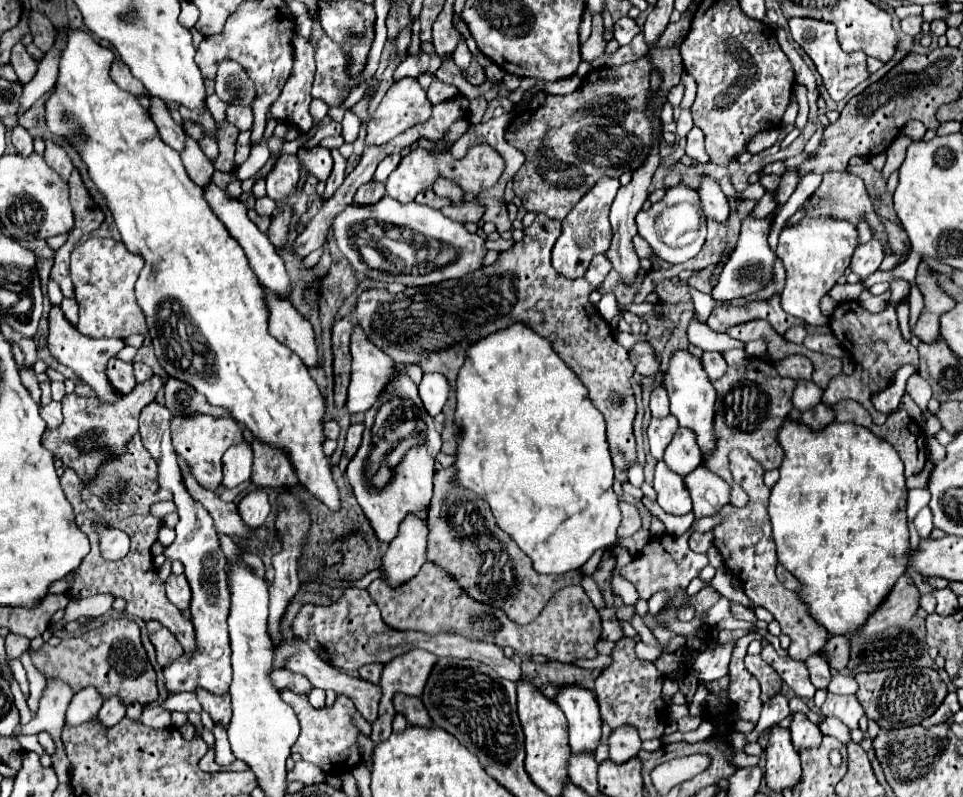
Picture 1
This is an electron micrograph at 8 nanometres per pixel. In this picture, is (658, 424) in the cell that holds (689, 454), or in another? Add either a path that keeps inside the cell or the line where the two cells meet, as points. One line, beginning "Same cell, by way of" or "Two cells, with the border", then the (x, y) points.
Two cells, with the border (663, 461), (664, 452), (670, 445), (679, 427)

